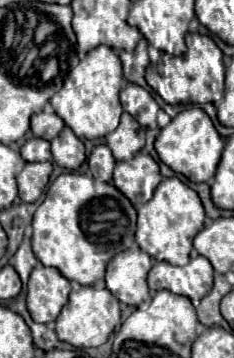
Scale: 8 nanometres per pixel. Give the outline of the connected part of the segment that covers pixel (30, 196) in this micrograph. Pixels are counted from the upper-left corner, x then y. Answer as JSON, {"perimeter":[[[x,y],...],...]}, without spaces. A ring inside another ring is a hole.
{"perimeter":[[[49,161],[27,163],[23,167],[23,171],[17,175],[19,197],[21,197],[23,203],[35,203],[45,193],[51,171],[53,171],[53,165]]]}

